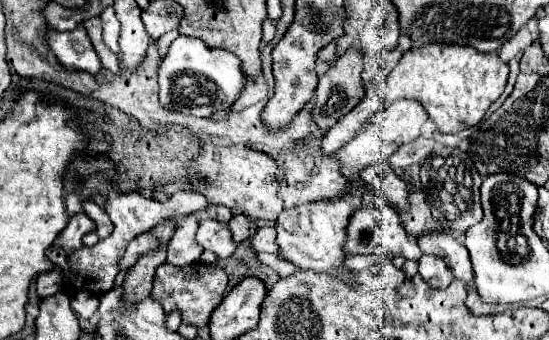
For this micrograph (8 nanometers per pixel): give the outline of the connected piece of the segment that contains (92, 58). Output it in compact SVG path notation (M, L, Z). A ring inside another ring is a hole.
M79 25L73 31L65 31L65 33L49 31L47 43L53 49L53 53L57 55L59 63L63 63L65 67L87 71L91 75L99 73L101 59L99 59L97 51L93 49L83 25Z

